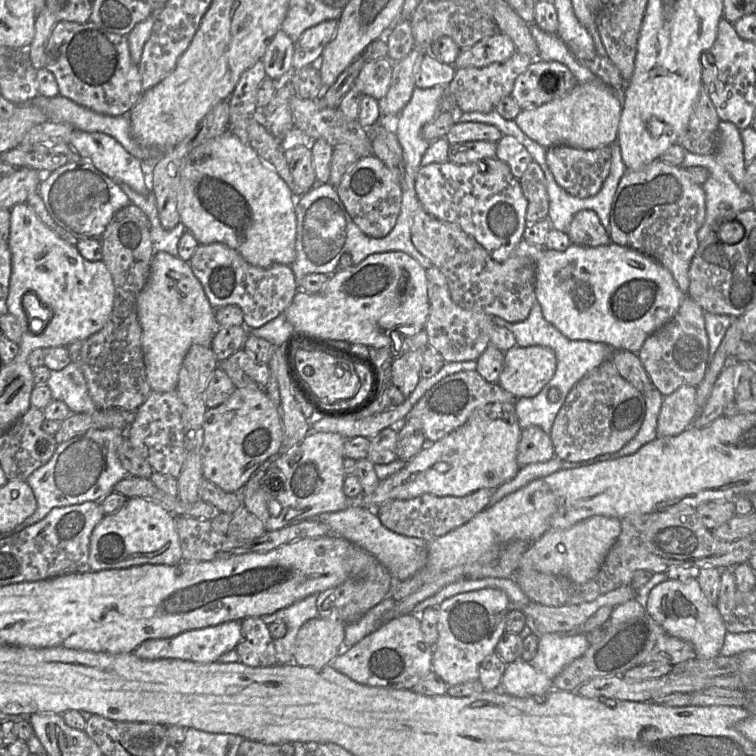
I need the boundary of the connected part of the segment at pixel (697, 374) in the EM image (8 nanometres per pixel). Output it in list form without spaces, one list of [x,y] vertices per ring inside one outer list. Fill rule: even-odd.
[[[689,296],[680,303],[675,315],[661,328],[649,335],[637,355],[654,387],[663,396],[682,385],[697,386],[708,366],[708,335],[703,309]]]

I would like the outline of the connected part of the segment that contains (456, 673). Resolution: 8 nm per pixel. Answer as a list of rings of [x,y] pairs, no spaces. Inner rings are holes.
[[[483,588],[457,594],[443,601],[438,607],[439,638],[434,647],[432,670],[436,672],[449,687],[479,679],[482,661],[495,652],[497,643],[505,633],[507,614],[511,609],[510,600],[505,592],[495,588]]]

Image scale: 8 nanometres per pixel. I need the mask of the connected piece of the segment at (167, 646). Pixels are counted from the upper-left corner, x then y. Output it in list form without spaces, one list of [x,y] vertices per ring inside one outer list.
[[[227,621],[214,626],[187,630],[170,638],[148,639],[134,650],[134,654],[144,660],[180,659],[196,663],[211,663],[236,648],[241,639],[241,621]]]

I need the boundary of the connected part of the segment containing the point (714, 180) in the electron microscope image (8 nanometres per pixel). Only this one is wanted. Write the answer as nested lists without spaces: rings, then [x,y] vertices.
[[[686,150],[682,166],[701,166],[709,171],[708,179],[701,185],[705,193],[706,215],[697,234],[699,242],[704,240],[713,225],[721,223],[721,210],[740,212],[753,208],[751,195],[735,182],[715,154],[700,155]]]

